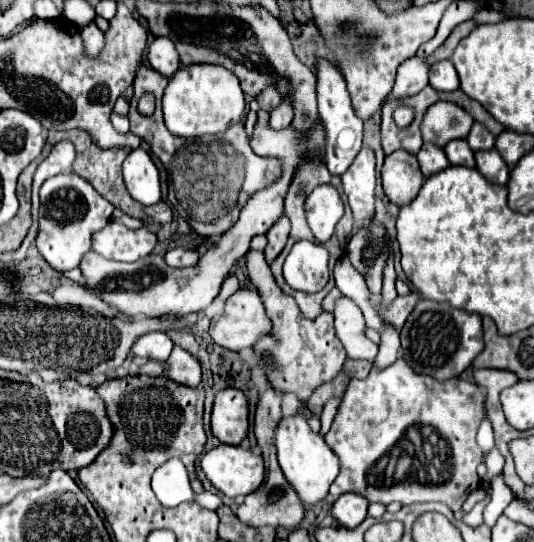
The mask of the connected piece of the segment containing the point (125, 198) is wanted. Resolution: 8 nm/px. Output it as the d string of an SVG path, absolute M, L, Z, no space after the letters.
M71 129L71 131L49 131L49 137L47 137L47 143L45 143L45 147L43 147L43 151L41 151L41 157L37 159L37 161L33 161L21 175L19 175L19 181L17 181L17 189L19 189L19 201L21 203L25 203L25 199L29 201L31 199L31 181L33 181L33 173L35 173L35 167L39 165L39 161L41 159L45 159L47 155L49 155L49 151L51 151L51 147L53 147L53 143L57 143L57 141L63 141L63 139L67 139L67 141L71 141L73 145L75 145L75 151L77 151L77 157L75 157L75 161L73 161L73 173L77 173L79 177L83 177L83 179L87 179L107 201L111 201L117 209L121 209L123 213L127 213L129 217L135 217L135 219L141 219L143 223L159 223L159 225L165 225L165 223L171 223L171 219L173 219L173 213L171 213L171 209L169 209L169 205L167 203L163 203L163 205L151 205L151 207L143 207L141 203L135 203L133 199L131 199L131 195L127 193L127 189L125 189L125 183L123 183L123 175L121 175L121 163L123 163L123 159L129 155L129 149L127 147L123 147L123 149L101 149L99 145L95 145L93 141L91 141L91 137L85 133L85 131L81 131L81 129Z

